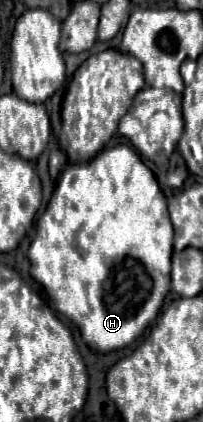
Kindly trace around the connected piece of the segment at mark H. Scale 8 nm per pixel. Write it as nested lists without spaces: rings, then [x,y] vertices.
[[[119,144],[105,148],[91,162],[68,164],[61,172],[45,212],[36,221],[29,272],[47,290],[55,308],[79,326],[91,350],[111,352],[129,346],[157,318],[169,292],[171,250],[173,226],[167,199],[139,154],[131,146]]]

